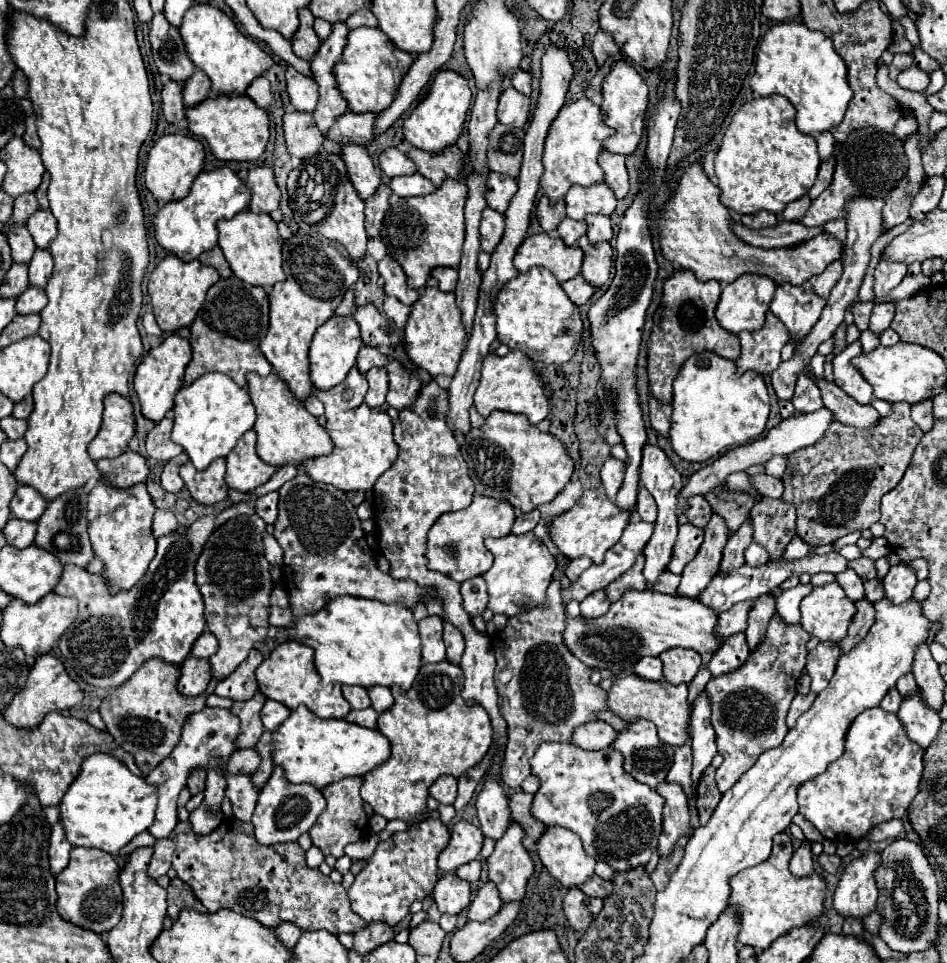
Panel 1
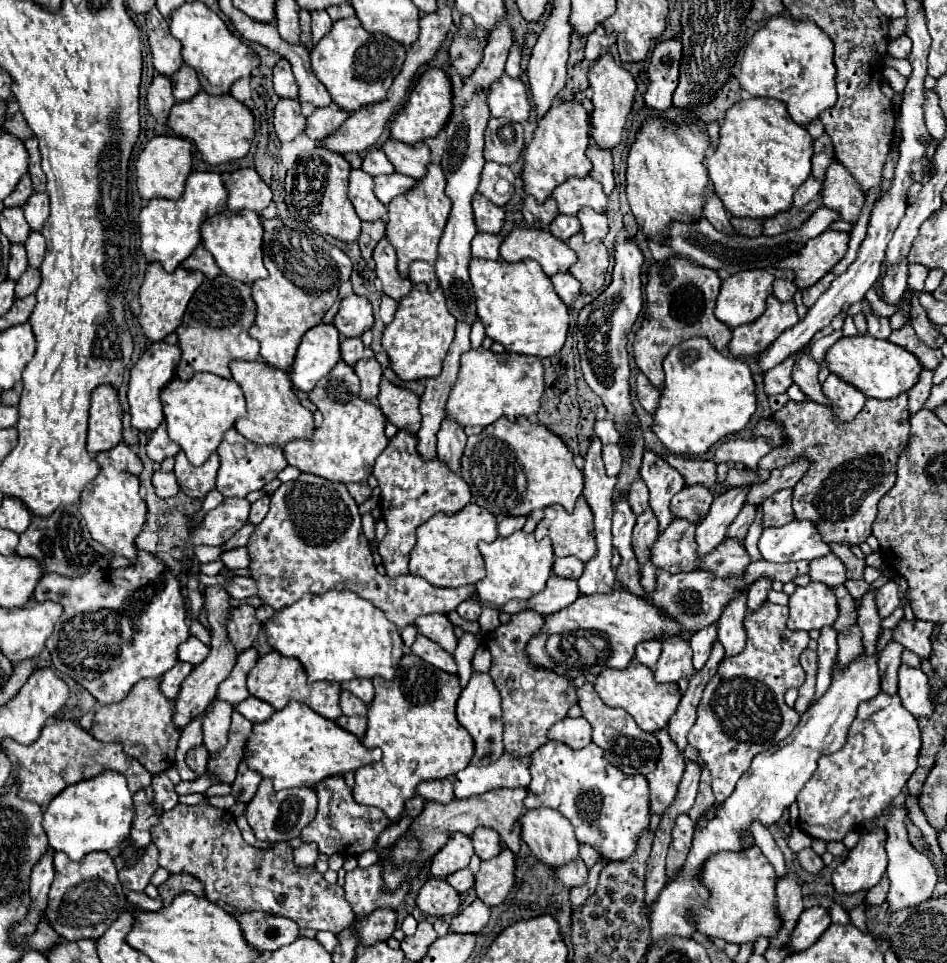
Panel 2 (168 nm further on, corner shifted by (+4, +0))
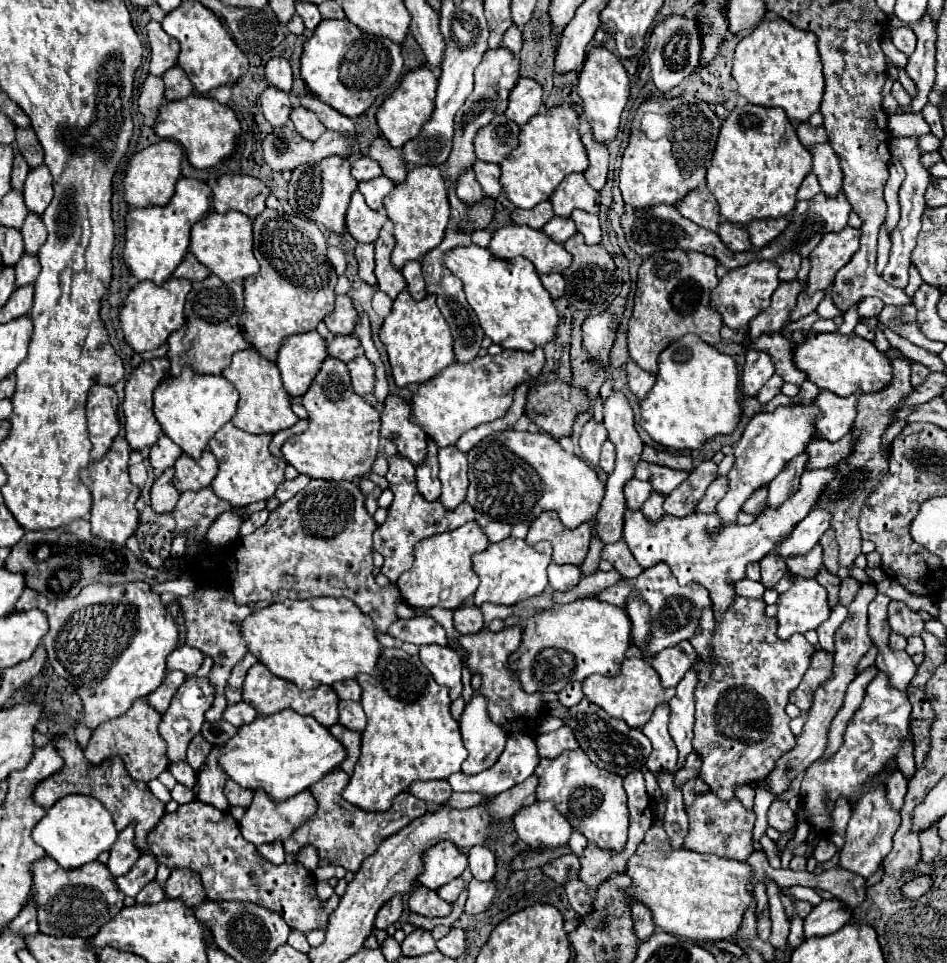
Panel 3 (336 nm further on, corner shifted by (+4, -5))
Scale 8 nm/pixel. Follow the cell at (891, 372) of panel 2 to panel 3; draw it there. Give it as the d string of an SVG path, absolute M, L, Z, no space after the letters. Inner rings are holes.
M810 332L804 342L794 344L792 348L794 364L806 374L806 378L816 384L820 390L830 390L838 396L866 394L882 390L892 380L892 366L888 356L878 352L876 346L856 334L838 334L838 332Z

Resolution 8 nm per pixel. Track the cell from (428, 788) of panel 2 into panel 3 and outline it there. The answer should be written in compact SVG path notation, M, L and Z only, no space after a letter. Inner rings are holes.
M430 780L430 782L412 782L408 792L412 792L412 796L428 804L444 804L450 798L452 788L448 786L446 780Z

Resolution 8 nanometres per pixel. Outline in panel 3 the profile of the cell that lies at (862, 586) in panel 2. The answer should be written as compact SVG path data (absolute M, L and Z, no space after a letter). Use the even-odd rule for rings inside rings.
M844 578L842 582L840 582L840 594L838 594L838 602L840 604L844 604L844 606L848 606L850 602L852 602L852 598L856 596L856 592L858 592L858 582L854 580L854 578Z

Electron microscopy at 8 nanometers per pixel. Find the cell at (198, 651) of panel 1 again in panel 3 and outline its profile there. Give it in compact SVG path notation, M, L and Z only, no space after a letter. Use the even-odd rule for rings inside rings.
M178 646L166 660L166 668L168 670L180 670L184 674L196 674L198 668L202 666L204 656L200 654L200 650L188 648L188 646Z

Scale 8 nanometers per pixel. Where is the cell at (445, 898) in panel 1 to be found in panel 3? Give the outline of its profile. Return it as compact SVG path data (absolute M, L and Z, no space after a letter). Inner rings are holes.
M418 886L412 890L410 898L408 898L408 906L412 912L428 916L428 918L436 918L436 916L448 916L452 906L444 900L440 900L440 896L424 886Z

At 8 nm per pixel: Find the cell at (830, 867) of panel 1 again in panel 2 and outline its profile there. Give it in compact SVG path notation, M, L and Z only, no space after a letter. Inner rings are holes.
M802 849L798 853L798 859L800 859L802 869L806 869L808 873L820 873L824 869L824 861L814 849Z

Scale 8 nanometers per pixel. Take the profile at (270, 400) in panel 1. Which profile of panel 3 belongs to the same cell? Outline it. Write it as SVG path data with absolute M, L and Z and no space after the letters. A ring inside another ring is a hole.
M252 346L242 352L236 352L232 356L232 364L226 370L222 370L222 376L228 378L240 392L238 408L236 408L236 414L232 416L232 424L236 428L250 434L266 434L266 432L276 434L298 422L296 414L290 408L290 396L282 388L278 366L262 358Z

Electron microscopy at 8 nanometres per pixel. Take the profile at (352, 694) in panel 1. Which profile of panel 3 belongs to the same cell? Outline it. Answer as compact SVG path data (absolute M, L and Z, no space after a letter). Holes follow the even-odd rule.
M340 702L340 724L348 730L362 732L366 726L366 714L358 702Z

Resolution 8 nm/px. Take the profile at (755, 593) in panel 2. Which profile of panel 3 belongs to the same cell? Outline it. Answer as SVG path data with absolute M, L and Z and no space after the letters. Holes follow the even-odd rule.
M768 552L766 558L760 560L760 568L762 568L762 584L766 588L772 588L780 578L788 574L784 560L776 558L776 552Z

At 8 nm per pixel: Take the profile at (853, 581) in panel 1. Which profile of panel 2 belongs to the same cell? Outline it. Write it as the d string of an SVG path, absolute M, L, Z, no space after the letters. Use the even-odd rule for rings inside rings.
M826 555L810 563L810 579L820 581L828 587L838 587L846 583L846 567L836 555Z

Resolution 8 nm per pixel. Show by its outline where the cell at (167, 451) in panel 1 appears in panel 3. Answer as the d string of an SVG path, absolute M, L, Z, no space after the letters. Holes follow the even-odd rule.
M160 436L158 442L150 448L150 464L156 468L156 470L166 470L170 466L174 466L174 462L178 460L178 456L182 454L182 450L168 438L168 436Z

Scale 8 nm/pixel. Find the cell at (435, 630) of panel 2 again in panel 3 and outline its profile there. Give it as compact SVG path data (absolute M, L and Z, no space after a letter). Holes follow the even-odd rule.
M416 616L416 618L398 618L390 628L388 634L398 642L410 642L416 646L422 644L440 644L446 646L446 632L432 616Z

